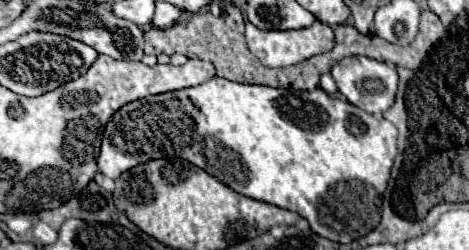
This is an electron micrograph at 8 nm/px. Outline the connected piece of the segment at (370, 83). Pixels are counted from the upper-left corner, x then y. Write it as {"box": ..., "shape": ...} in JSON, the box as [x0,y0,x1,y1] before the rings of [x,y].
{"box":[331,57,397,113],"shape":[[[343,57],[343,61],[335,63],[331,69],[331,75],[337,83],[337,89],[341,95],[347,97],[349,103],[353,103],[355,107],[367,111],[367,113],[377,113],[377,111],[385,111],[393,105],[395,93],[397,93],[397,73],[395,67],[391,63],[381,63],[369,57]]]}

